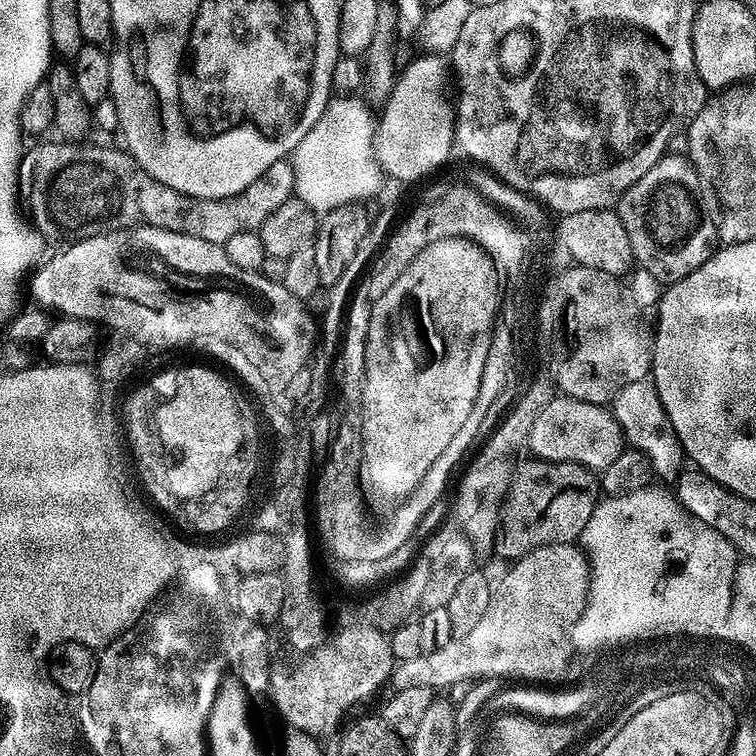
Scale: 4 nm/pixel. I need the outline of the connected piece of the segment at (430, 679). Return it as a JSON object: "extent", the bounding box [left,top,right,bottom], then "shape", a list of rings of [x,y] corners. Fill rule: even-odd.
{"extent":[390,543,590,690],"shape":[[[573,543],[536,548],[513,564],[516,565],[501,578],[500,585],[495,585],[490,606],[486,606],[486,615],[476,629],[466,634],[466,638],[446,642],[438,650],[399,661],[390,677],[393,689],[426,686],[439,690],[451,684],[467,685],[485,678],[500,678],[496,676],[544,682],[548,674],[538,672],[542,666],[534,654],[538,654],[544,634],[564,634],[570,620],[570,602],[580,602],[588,593],[590,569]]]}

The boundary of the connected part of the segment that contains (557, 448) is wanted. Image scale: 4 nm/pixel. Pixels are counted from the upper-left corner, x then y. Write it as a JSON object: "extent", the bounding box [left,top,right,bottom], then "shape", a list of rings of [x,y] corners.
{"extent":[526,396,626,470],"shape":[[[555,396],[553,401],[546,404],[546,410],[538,414],[530,430],[526,443],[527,450],[537,460],[549,460],[550,462],[574,462],[593,470],[608,468],[622,454],[626,447],[626,437],[613,418],[611,411],[605,405],[591,404],[585,400],[579,400],[573,396]]]}

